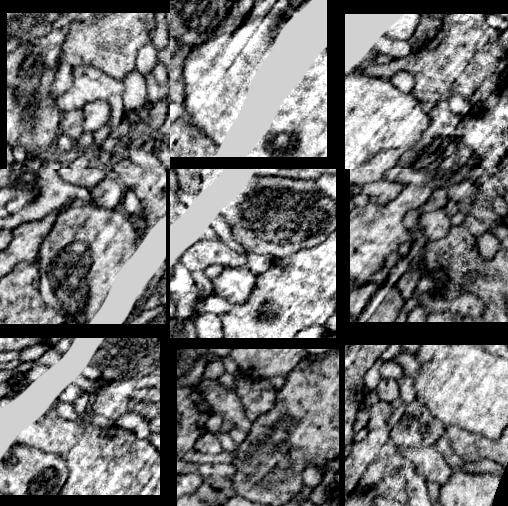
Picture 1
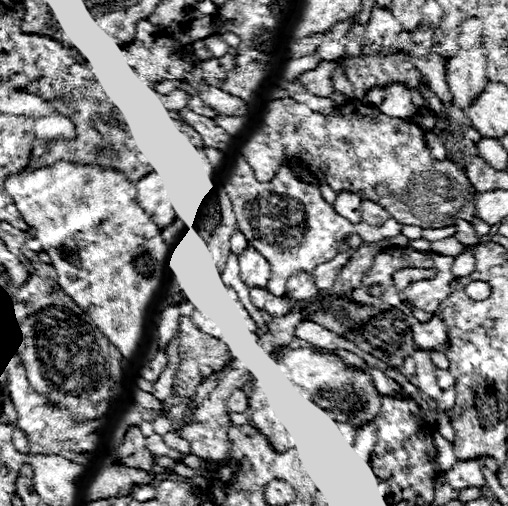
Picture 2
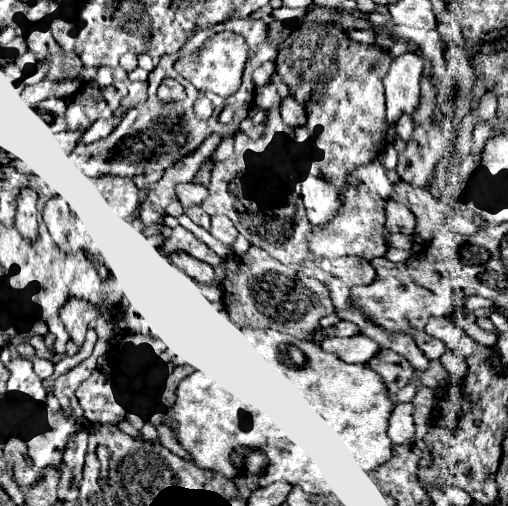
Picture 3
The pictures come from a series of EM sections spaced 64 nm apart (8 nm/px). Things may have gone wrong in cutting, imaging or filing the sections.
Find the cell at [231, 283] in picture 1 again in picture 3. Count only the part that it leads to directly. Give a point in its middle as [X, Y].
[222, 231]

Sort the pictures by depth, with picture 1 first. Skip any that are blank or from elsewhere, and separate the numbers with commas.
1, 2, 3

